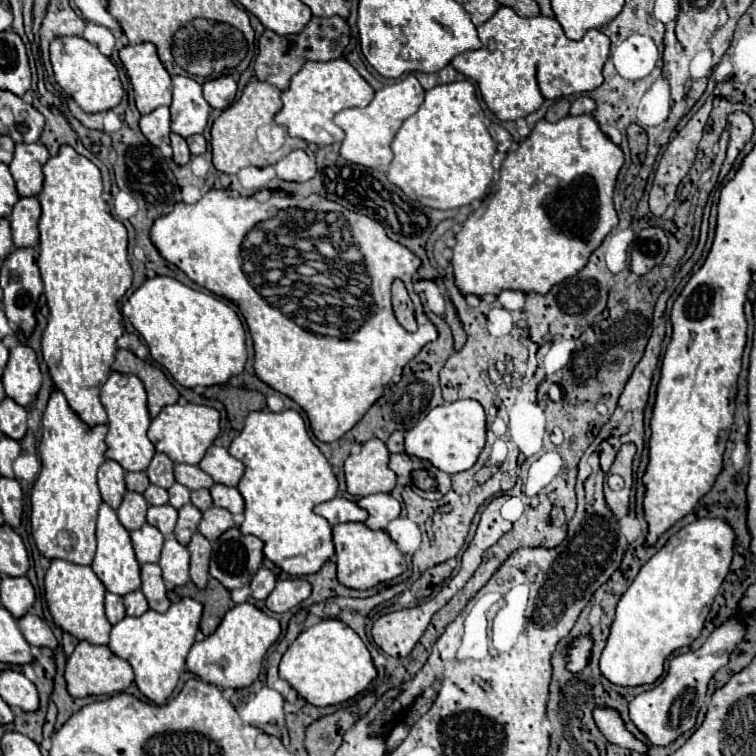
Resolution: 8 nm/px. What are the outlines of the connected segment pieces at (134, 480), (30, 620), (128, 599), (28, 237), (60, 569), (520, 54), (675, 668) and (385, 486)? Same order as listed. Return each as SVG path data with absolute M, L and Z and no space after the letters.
M126 472L124 480L126 480L126 488L132 492L138 492L138 494L142 494L150 486L146 472Z
M24 614L20 620L18 620L18 626L26 638L28 644L32 646L48 646L48 648L56 648L58 646L58 640L54 638L50 626L34 616L34 614Z
M142 590L126 594L124 596L124 606L126 606L126 614L128 616L142 616L148 610L148 602L146 602Z
M36 196L20 198L10 214L14 246L34 246L38 242L40 202Z
M52 560L50 568L46 570L44 590L46 590L48 610L50 610L56 626L60 626L64 632L72 634L74 638L86 640L94 646L108 644L112 626L104 614L106 588L98 580L98 576L92 572L90 566L76 566L66 560Z
M500 6L496 14L478 28L478 36L482 42L494 38L496 50L464 52L450 64L478 84L486 106L498 120L526 118L547 99L589 93L604 80L602 66L608 58L610 38L600 30L588 30L582 40L574 42L564 36L555 18L542 15L522 18L512 8Z
M732 618L732 622L724 622L710 634L702 648L682 656L674 656L670 660L670 670L666 678L654 690L642 692L630 702L630 720L652 746L668 746L680 734L694 728L698 710L702 702L706 702L708 682L718 668L728 664L728 654L736 648L736 642L740 642L740 634L744 634L744 630L740 630L738 620Z
M382 440L364 442L360 454L352 454L344 462L348 492L354 496L392 492L396 474L388 468L388 458L390 452Z

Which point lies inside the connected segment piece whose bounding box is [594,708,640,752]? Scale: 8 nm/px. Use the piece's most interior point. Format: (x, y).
(610, 724)

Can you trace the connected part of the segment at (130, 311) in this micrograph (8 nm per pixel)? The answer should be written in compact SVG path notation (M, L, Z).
M154 276L122 304L122 314L148 344L150 356L186 388L224 384L244 370L244 326L238 314L212 294L188 288L170 276Z

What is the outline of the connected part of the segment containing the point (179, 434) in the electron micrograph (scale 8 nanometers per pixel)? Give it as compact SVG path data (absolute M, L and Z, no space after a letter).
M176 402L170 406L164 406L160 414L152 420L148 428L148 438L156 446L156 452L166 454L172 462L184 462L184 464L198 464L208 446L216 440L220 432L220 414L218 410L210 406L190 404L190 402Z

